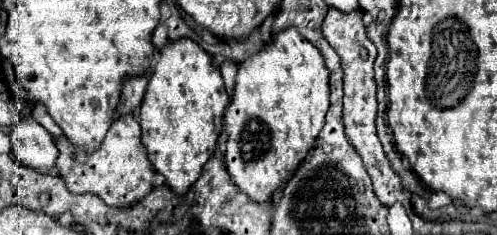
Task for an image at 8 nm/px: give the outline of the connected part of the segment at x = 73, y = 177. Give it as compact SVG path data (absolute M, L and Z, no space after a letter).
M134 115L122 117L122 121L114 121L102 145L94 153L70 151L70 141L66 137L56 139L56 147L60 151L56 171L72 193L92 193L96 197L102 197L108 207L132 207L140 203L154 187L154 169L146 157L144 145L140 143L140 125Z

